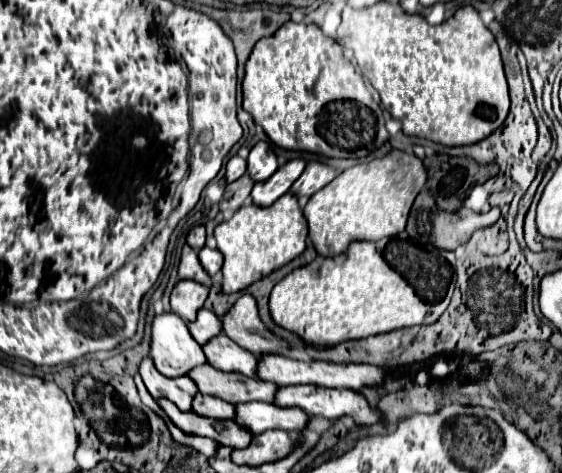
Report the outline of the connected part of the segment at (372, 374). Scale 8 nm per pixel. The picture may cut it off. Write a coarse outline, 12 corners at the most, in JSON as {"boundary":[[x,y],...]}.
{"boundary":[[260,355],[256,377],[276,385],[360,389],[380,367]]}

